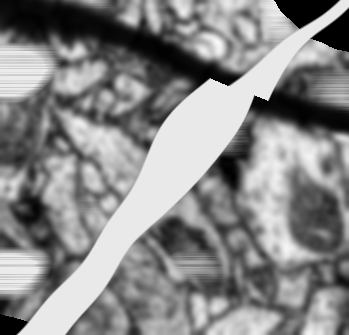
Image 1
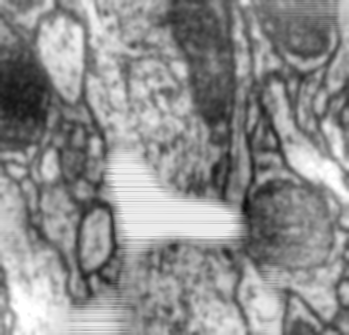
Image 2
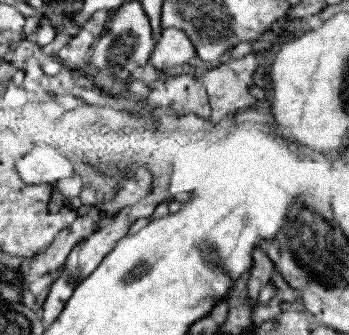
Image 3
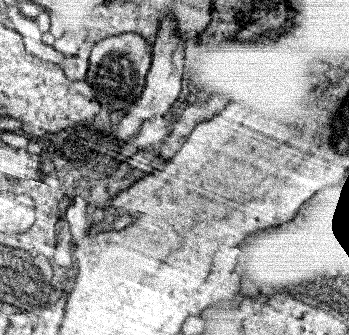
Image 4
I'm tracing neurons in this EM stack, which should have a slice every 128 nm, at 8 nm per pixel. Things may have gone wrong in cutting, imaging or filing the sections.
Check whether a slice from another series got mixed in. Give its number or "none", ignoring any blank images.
2

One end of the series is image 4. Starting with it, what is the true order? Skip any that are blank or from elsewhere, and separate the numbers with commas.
4, 3, 1

